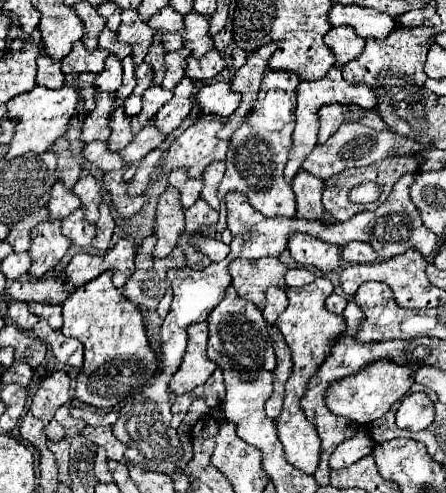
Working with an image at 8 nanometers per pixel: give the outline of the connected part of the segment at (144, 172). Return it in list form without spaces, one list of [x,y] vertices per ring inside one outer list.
[[[153,150],[151,154],[147,154],[147,158],[143,158],[143,162],[139,164],[133,180],[129,182],[129,194],[131,194],[131,196],[143,194],[143,192],[147,190],[153,174],[155,174],[155,170],[157,170],[157,166],[159,166],[161,156],[163,156],[161,150]]]

